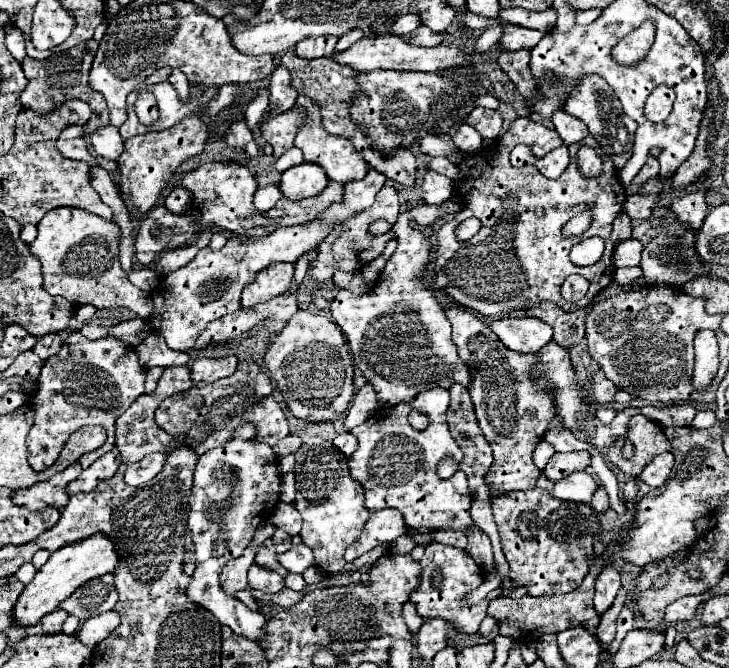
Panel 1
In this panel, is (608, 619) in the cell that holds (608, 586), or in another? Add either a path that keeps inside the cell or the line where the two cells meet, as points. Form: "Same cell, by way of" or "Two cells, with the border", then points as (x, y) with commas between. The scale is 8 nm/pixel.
Two cells, with the border (600, 615), (602, 615), (602, 613), (605, 613), (612, 606), (612, 603), (615, 601), (616, 595), (619, 593), (621, 586)

